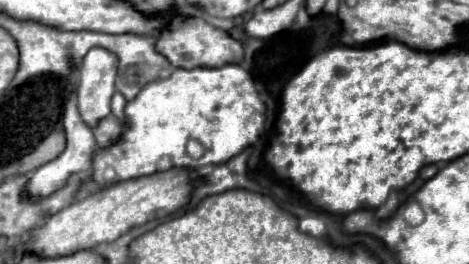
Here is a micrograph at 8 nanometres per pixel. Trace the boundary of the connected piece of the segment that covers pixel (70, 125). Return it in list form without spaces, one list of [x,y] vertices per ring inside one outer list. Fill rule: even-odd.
[[[74,96],[66,102],[66,108],[64,108],[64,130],[66,130],[66,138],[68,138],[68,144],[66,144],[66,150],[54,158],[52,162],[40,166],[32,176],[30,176],[30,182],[28,182],[28,194],[32,198],[38,198],[42,194],[50,194],[52,190],[60,188],[66,184],[66,178],[72,174],[72,172],[88,172],[90,170],[90,160],[92,160],[92,154],[96,152],[96,140],[94,140],[94,134],[92,130],[82,122],[78,110],[76,110],[76,102],[74,102]]]

